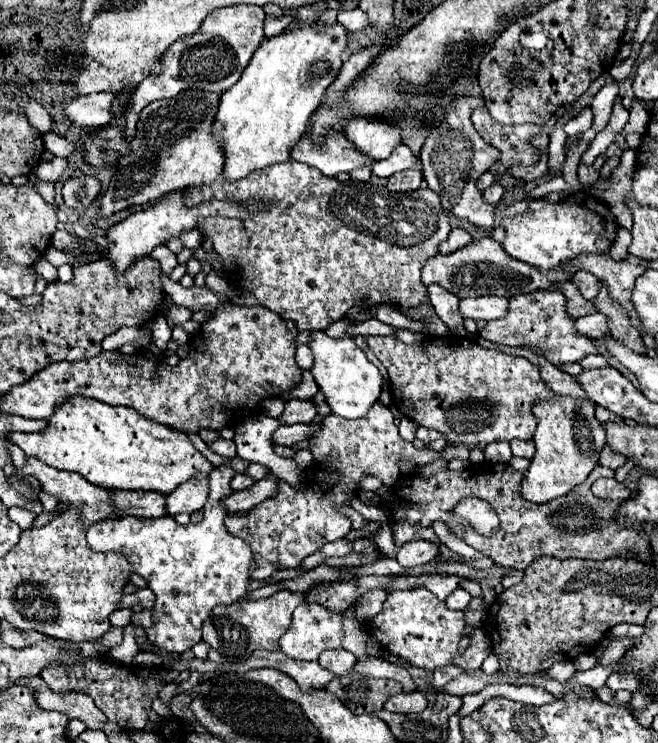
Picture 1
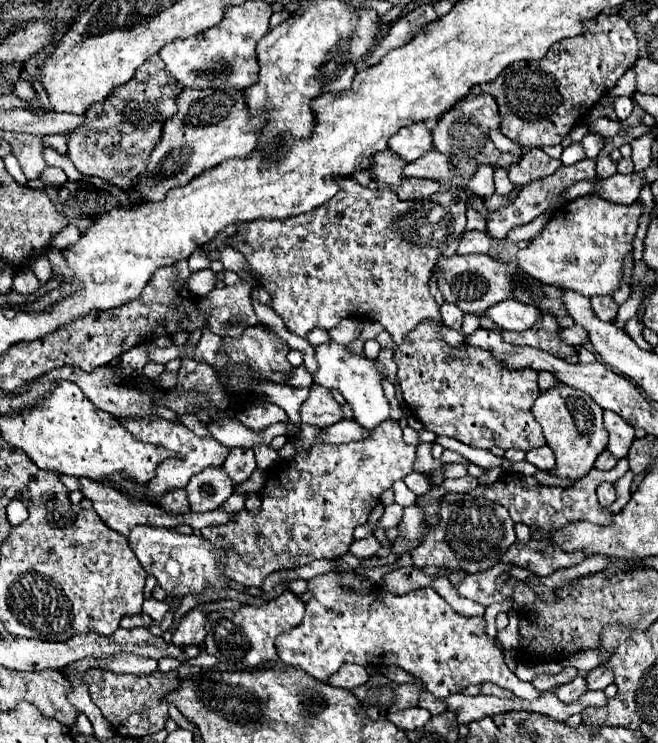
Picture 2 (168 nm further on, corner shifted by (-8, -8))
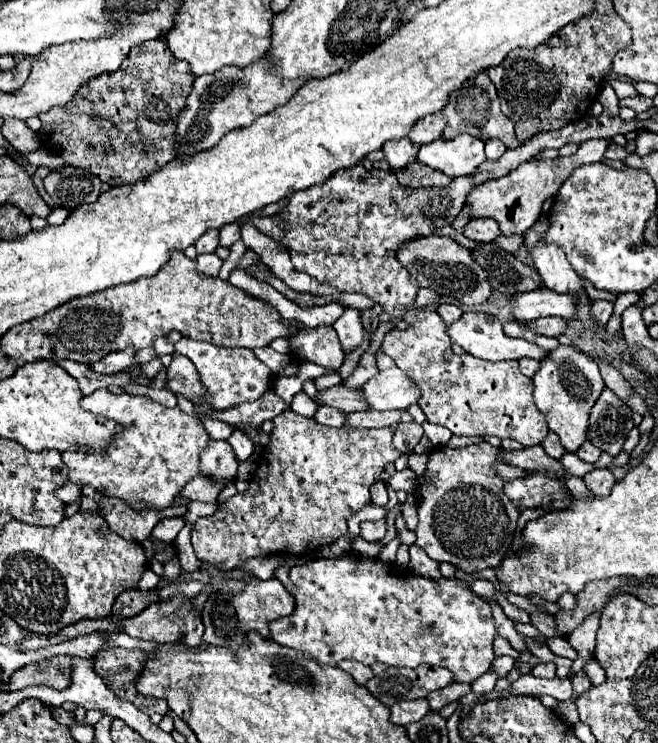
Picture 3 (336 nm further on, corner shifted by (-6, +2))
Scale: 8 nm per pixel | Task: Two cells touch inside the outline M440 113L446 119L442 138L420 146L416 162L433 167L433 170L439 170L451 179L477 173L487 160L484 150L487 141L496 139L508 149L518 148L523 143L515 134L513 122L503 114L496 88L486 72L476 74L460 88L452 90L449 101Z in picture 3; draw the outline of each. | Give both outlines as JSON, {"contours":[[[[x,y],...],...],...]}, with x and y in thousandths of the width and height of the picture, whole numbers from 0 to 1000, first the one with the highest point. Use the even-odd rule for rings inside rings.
{"contours":[[[[739,97],[723,100],[699,118],[687,121],[682,136],[669,152],[678,160],[672,179],[675,188],[690,188],[699,180],[713,180],[734,192],[754,187],[764,191],[772,201],[787,199],[795,192],[783,180],[780,164],[764,153],[754,118]]],[[[699,180],[690,188],[666,186],[637,198],[632,218],[658,225],[685,241],[713,237],[739,218],[736,197],[734,190],[713,180]]]]}

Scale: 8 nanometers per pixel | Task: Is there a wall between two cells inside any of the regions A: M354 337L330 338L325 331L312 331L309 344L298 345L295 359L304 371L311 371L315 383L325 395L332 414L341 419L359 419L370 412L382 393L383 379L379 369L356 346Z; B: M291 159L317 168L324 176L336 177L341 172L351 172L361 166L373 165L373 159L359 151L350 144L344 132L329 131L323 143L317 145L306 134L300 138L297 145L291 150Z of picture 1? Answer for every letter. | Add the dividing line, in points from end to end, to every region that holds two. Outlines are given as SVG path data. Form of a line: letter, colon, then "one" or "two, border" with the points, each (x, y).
A: two, border (308, 344), (314, 360), (310, 367), (311, 370)
B: one

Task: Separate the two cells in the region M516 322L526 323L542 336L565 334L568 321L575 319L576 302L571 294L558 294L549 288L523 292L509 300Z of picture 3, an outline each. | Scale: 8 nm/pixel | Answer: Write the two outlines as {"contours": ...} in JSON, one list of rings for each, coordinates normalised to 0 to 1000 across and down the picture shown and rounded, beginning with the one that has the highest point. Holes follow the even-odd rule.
{"contours":[[[[834,388],[795,393],[774,404],[777,420],[784,433],[802,436],[816,428],[853,427],[874,429],[875,406],[868,396],[848,396]]],[[[827,427],[816,428],[816,432],[807,432],[801,437],[804,437],[809,444],[816,447],[816,450],[847,455],[848,452],[859,450],[863,431],[853,427]]]]}

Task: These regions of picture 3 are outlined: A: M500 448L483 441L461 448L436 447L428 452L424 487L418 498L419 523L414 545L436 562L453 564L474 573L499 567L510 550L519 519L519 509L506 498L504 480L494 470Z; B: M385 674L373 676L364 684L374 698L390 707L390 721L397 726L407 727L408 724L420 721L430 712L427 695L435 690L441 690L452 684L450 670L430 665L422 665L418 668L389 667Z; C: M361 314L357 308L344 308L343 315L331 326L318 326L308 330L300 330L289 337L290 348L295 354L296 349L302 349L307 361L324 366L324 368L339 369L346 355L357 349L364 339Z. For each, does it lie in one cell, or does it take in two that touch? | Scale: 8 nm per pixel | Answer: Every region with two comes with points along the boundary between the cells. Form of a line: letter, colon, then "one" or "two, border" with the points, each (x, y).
A: one
B: two, border (425, 697), (397, 701), (390, 707)
C: two, border (333, 325), (332, 327), (345, 355)

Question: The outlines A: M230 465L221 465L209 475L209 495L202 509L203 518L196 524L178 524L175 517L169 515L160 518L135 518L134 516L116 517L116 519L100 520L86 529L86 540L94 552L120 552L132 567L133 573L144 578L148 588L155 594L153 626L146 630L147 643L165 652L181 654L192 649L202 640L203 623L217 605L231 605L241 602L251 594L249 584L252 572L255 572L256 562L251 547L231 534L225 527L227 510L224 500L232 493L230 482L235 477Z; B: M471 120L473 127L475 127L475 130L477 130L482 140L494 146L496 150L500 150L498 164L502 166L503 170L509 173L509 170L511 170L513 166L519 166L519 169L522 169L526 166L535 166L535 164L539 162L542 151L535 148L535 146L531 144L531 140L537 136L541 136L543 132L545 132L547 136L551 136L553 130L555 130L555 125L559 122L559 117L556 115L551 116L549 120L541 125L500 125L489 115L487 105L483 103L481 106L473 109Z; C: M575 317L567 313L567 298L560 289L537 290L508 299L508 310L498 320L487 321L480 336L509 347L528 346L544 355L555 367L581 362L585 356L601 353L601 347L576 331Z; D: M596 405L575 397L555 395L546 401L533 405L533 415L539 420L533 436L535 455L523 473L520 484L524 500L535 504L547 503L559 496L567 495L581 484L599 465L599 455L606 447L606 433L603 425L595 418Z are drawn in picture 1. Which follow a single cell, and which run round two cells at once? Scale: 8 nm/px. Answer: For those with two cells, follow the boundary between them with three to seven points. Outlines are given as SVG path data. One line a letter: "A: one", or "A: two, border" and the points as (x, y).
A: one
B: one
C: one
D: one

